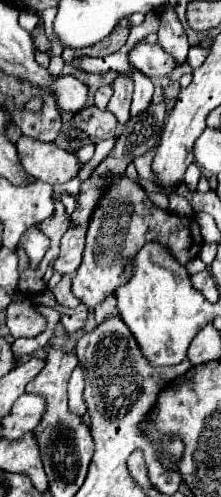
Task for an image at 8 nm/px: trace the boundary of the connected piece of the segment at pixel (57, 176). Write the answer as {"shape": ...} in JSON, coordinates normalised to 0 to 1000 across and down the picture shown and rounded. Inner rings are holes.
{"shape":[[[90,274],[90,282],[72,286],[72,298],[81,298],[81,318],[100,338],[136,354],[190,366],[290,370],[317,358],[335,358],[362,342],[362,326],[344,310],[290,298],[262,298],[253,290],[208,290],[127,274]]]}

